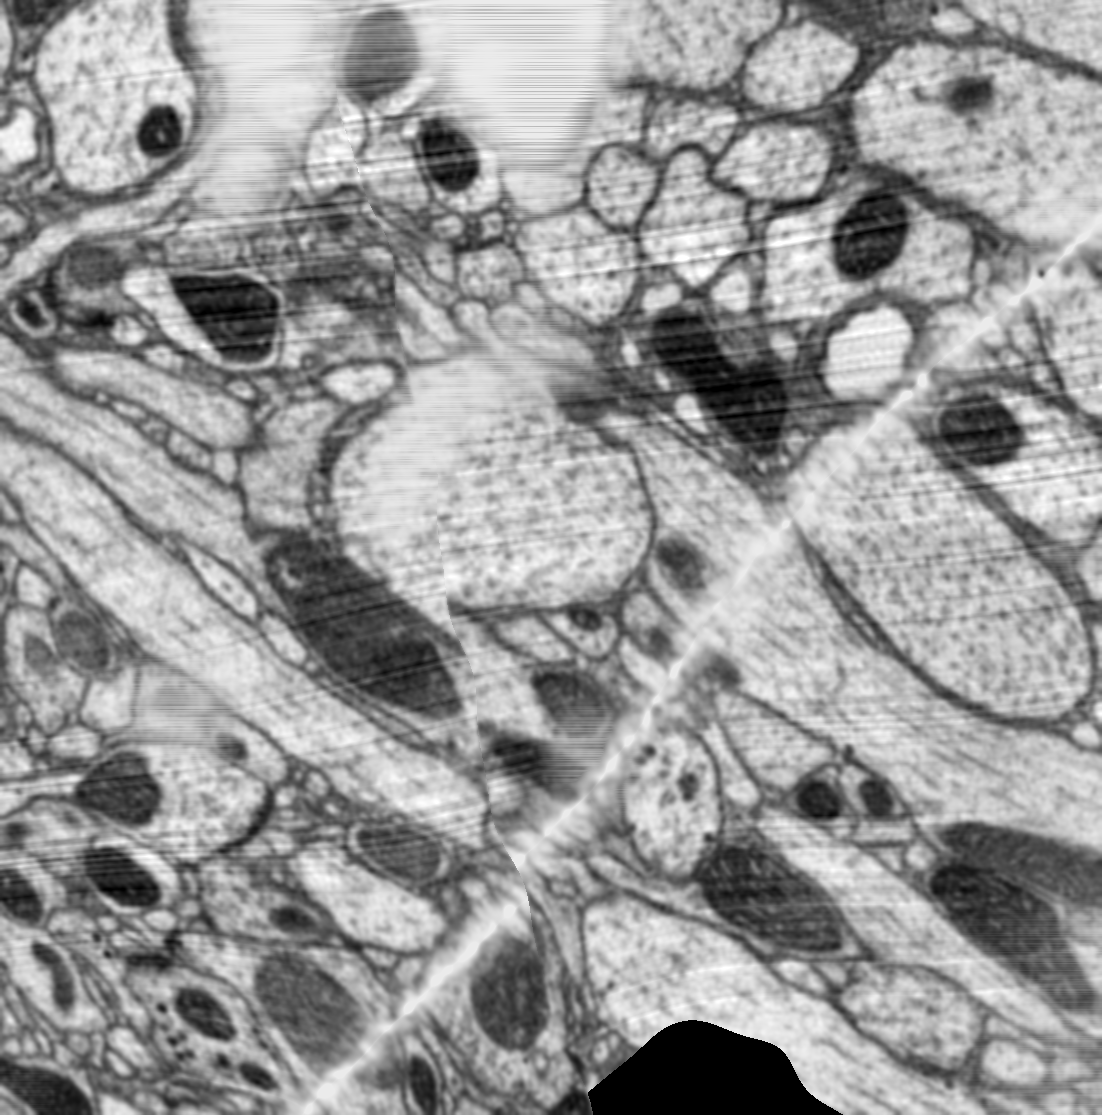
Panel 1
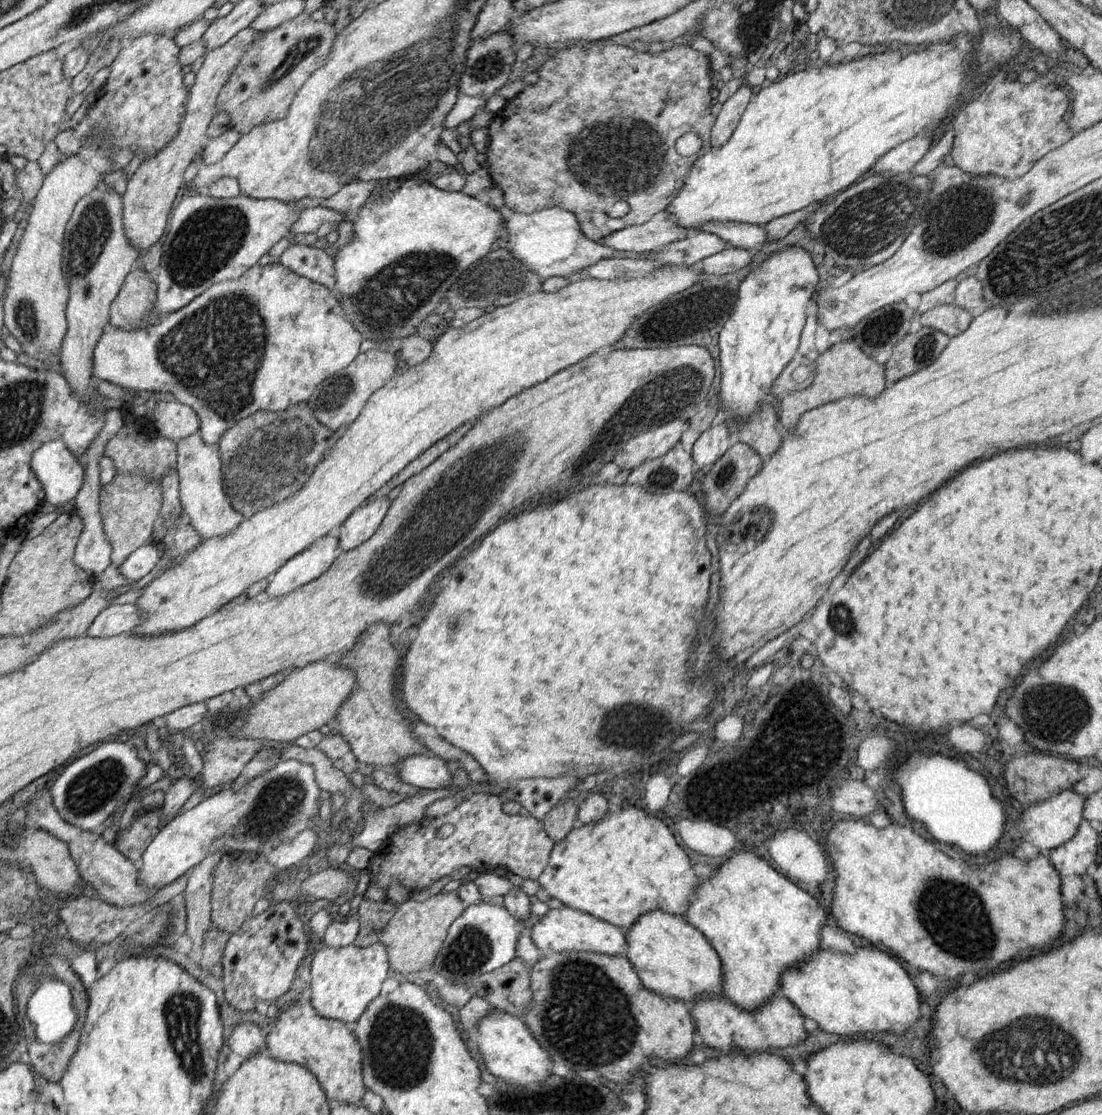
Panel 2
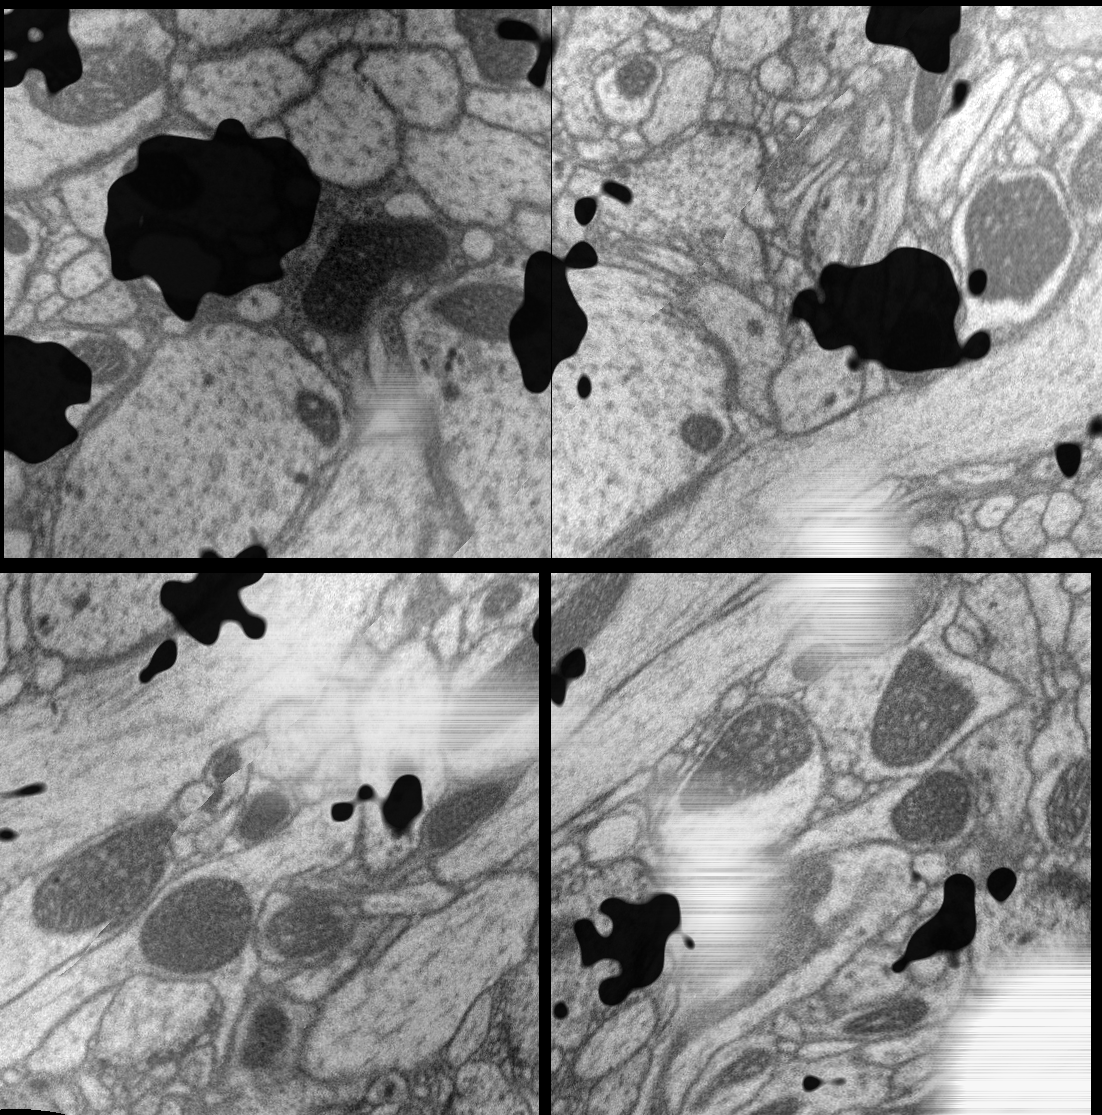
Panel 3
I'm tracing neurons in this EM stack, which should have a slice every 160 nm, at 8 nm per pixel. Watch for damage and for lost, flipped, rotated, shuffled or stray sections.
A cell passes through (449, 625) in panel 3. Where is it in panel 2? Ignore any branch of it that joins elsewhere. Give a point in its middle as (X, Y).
(711, 445)

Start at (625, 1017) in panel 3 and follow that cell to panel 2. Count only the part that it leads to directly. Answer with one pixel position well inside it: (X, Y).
(593, 15)

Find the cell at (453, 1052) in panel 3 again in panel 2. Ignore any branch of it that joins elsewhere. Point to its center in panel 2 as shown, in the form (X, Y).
(725, 125)

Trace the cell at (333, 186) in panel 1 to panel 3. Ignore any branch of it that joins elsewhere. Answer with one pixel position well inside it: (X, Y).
(753, 26)

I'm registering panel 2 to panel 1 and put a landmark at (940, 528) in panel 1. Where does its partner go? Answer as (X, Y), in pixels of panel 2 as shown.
(980, 605)

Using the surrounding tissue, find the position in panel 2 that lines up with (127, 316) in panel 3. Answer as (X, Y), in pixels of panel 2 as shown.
(1024, 767)

